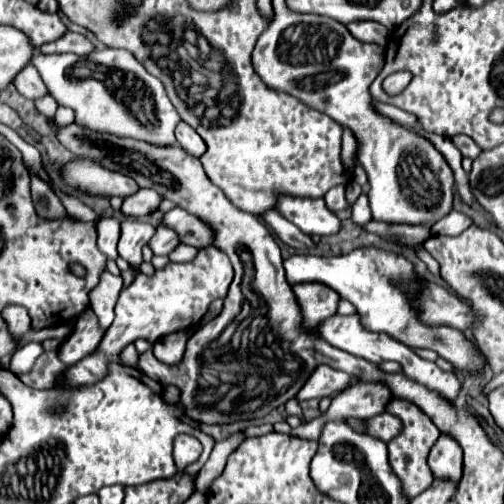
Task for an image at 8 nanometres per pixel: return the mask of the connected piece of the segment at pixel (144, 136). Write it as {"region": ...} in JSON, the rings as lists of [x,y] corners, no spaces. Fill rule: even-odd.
{"region":[[[101,49],[93,51],[85,57],[75,53],[61,53],[61,55],[43,55],[35,53],[31,57],[31,63],[37,67],[43,83],[47,85],[49,93],[55,97],[55,101],[63,107],[71,107],[75,111],[75,125],[87,127],[91,131],[99,133],[111,133],[117,137],[133,137],[147,141],[151,145],[175,145],[175,127],[179,125],[181,117],[177,115],[175,107],[169,103],[169,97],[165,93],[163,83],[149,75],[147,69],[127,51],[123,49]]]}

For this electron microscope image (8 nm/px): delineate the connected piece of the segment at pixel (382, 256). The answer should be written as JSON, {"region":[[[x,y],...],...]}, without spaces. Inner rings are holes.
{"region":[[[355,249],[347,255],[339,257],[317,257],[317,255],[291,255],[283,261],[287,283],[297,285],[305,281],[325,283],[327,287],[335,289],[343,299],[351,301],[357,307],[361,325],[367,327],[367,331],[383,331],[401,343],[409,347],[427,347],[437,351],[443,359],[451,361],[459,371],[477,373],[483,365],[481,357],[473,351],[471,341],[463,337],[459,329],[453,327],[427,327],[417,321],[415,311],[409,307],[409,293],[415,291],[417,273],[413,271],[413,265],[395,253],[379,251],[379,249]],[[403,259],[403,265],[401,265]],[[397,283],[397,287],[393,285]]]}

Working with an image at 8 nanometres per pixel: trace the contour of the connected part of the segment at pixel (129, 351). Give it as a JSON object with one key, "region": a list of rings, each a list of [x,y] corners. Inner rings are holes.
{"region":[[[127,345],[123,351],[121,351],[121,365],[129,365],[129,367],[137,367],[137,361],[139,361],[139,353],[133,351],[135,347],[133,345]]]}

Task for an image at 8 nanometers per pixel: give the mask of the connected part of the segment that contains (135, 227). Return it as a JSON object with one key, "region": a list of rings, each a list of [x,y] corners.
{"region":[[[125,219],[121,223],[121,239],[119,239],[119,257],[123,257],[131,267],[141,265],[141,251],[155,235],[155,227],[147,221]]]}

